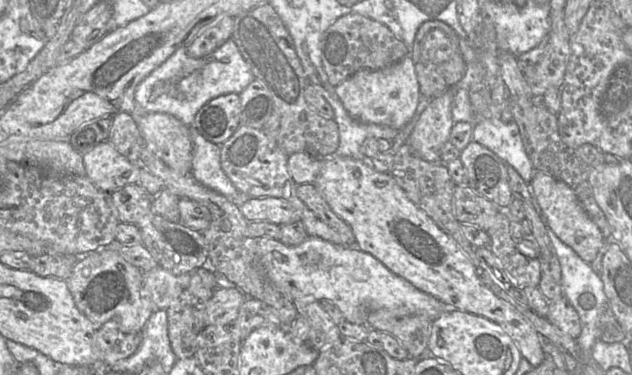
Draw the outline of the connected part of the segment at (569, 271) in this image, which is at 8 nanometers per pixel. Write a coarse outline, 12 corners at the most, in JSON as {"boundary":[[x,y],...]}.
{"boundary":[[536,213],[556,251],[564,297],[577,311],[577,345],[586,357],[607,308],[603,282],[589,263]]}

